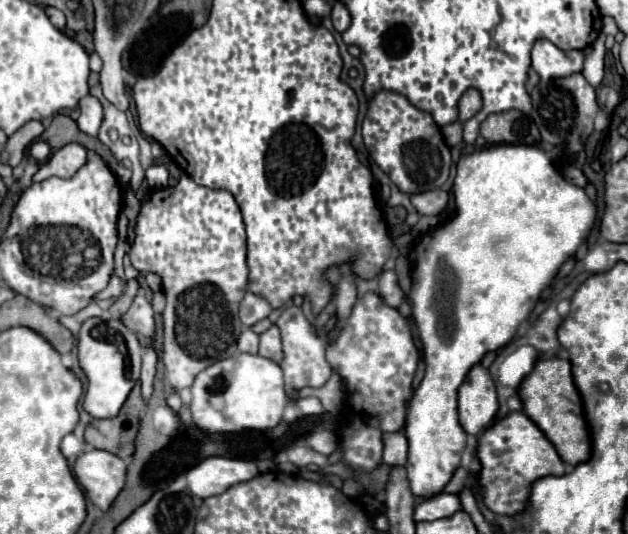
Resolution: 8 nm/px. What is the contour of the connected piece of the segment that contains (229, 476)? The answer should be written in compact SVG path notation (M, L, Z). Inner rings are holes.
M206 457L206 461L200 461L194 469L190 469L190 473L186 473L186 479L192 495L206 499L224 493L228 487L236 483L250 481L256 475L258 475L258 467L254 461Z

